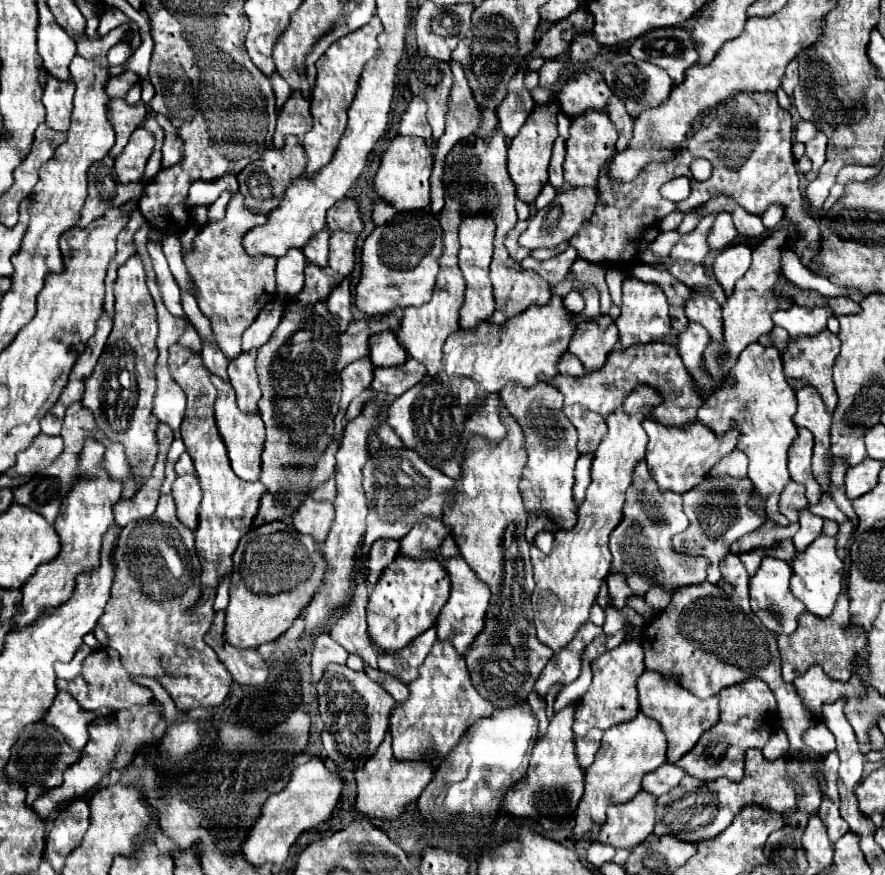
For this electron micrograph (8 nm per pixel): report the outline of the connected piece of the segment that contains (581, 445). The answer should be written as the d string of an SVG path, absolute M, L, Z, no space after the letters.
M578 404L564 406L564 414L578 430L578 450L582 454L594 452L600 444L600 440L606 436L606 422L600 414L590 412Z

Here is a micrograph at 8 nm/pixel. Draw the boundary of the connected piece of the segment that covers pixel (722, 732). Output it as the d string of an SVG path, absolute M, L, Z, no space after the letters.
M748 678L720 692L720 710L720 722L712 726L706 734L702 734L698 744L690 752L686 752L676 762L676 766L682 766L688 776L702 782L712 782L714 778L728 778L732 782L740 782L744 776L746 750L764 748L776 728L776 700L766 682L762 682L760 678Z

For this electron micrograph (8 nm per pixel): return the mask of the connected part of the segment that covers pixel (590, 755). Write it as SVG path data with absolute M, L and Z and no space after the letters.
M596 728L590 730L586 736L576 738L576 754L578 754L582 768L588 768L594 762L594 756L600 748L600 740L602 740L602 732Z

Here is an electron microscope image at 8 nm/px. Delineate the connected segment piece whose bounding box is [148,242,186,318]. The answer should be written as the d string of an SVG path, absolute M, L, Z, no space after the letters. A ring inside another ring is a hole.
M148 242L148 254L152 258L152 266L154 266L164 306L174 316L186 318L186 314L182 310L182 302L180 302L180 288L178 288L178 284L174 282L174 278L172 278L172 274L168 270L168 262L166 262L164 252L162 252L162 242Z

